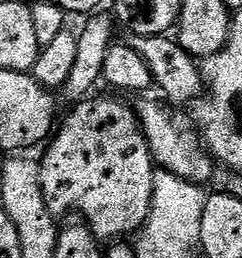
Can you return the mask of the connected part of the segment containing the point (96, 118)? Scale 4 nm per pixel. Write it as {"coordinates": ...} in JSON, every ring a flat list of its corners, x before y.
{"coordinates":[[97,97,76,103,70,109,73,111,60,119,51,141,44,147,45,155,39,158,41,195,55,216,61,216,68,210,78,210,85,217,82,218,84,225,89,227,94,238,125,240,129,238,128,234,136,235,140,231,149,215,155,163,136,113,113,98]]}

